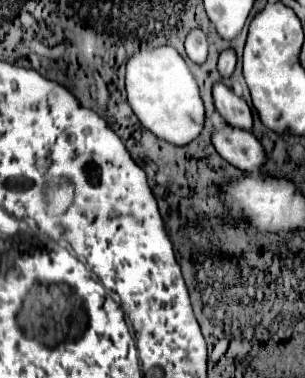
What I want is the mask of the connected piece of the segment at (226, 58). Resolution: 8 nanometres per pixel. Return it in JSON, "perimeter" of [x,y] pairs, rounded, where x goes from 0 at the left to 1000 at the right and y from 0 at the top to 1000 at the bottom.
{"perimeter":[[[761,124],[734,130],[721,140],[721,161],[715,161],[715,188],[734,198],[734,204],[754,204],[761,188],[774,177],[774,135]]]}

